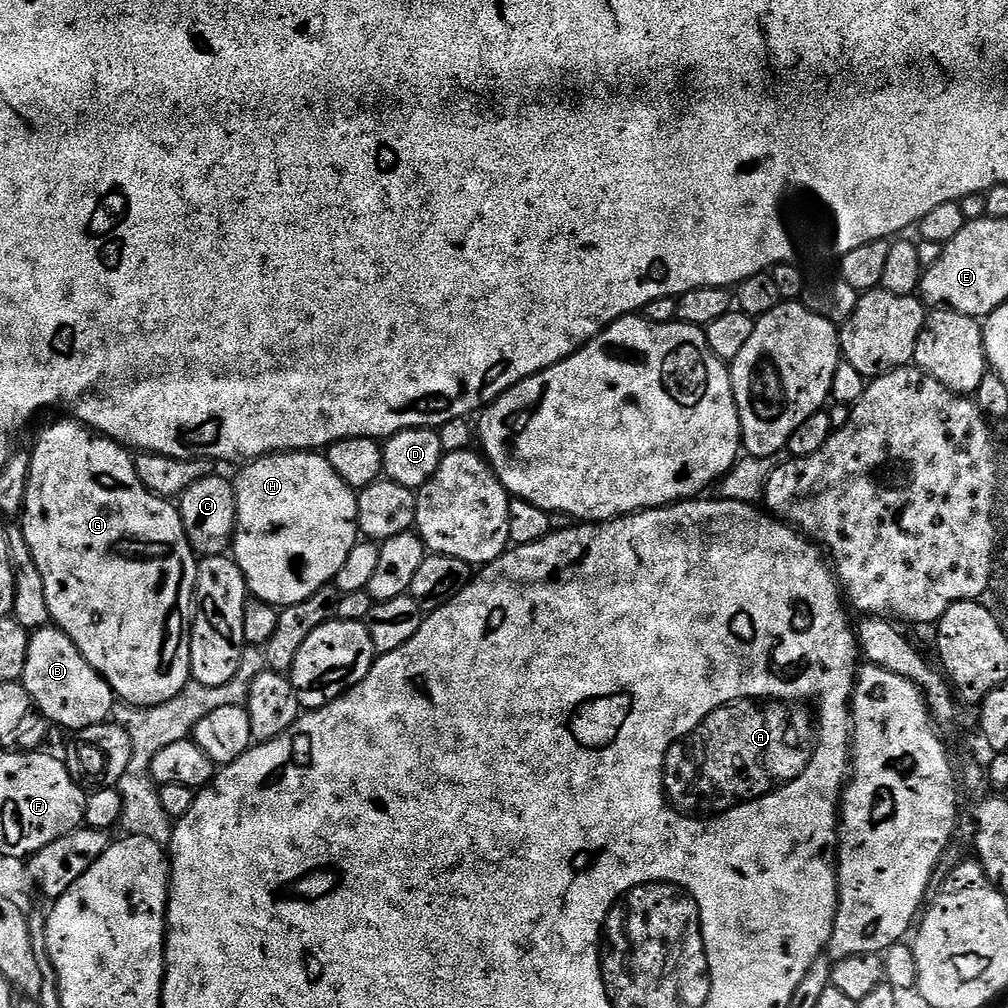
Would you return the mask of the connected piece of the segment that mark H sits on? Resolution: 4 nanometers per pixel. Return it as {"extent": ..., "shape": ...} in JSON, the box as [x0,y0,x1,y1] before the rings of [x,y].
{"extent":[231,450,358,608],"shape":[[[316,450],[306,452],[274,452],[270,456],[260,456],[256,460],[249,460],[243,465],[240,477],[235,477],[236,489],[236,535],[232,541],[231,551],[234,553],[236,565],[242,570],[244,580],[248,583],[248,591],[255,599],[274,604],[277,608],[285,608],[291,604],[302,602],[314,594],[314,590],[329,587],[335,581],[338,570],[342,570],[342,562],[346,562],[350,550],[358,543],[358,506],[356,505],[357,493],[349,488],[338,474],[334,474],[334,466],[330,466],[327,455]]]}

